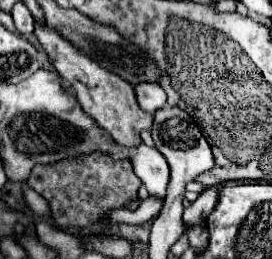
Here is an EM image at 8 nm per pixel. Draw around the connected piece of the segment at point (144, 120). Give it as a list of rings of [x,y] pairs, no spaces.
[[[35,24],[35,36],[41,42],[43,50],[47,52],[53,68],[59,72],[63,80],[69,82],[69,86],[73,88],[77,96],[77,102],[97,122],[97,126],[103,128],[109,136],[113,136],[113,140],[121,146],[127,146],[127,148],[141,146],[143,140],[139,134],[141,130],[151,130],[153,114],[145,114],[139,108],[133,86],[125,82],[123,78],[117,78],[117,74],[109,74],[107,70],[101,70],[101,66],[97,66],[95,62],[89,62],[89,58],[85,58],[83,54],[77,54],[77,50],[73,50],[73,46],[69,46],[67,42],[61,42],[61,38],[53,34],[53,30]]]

